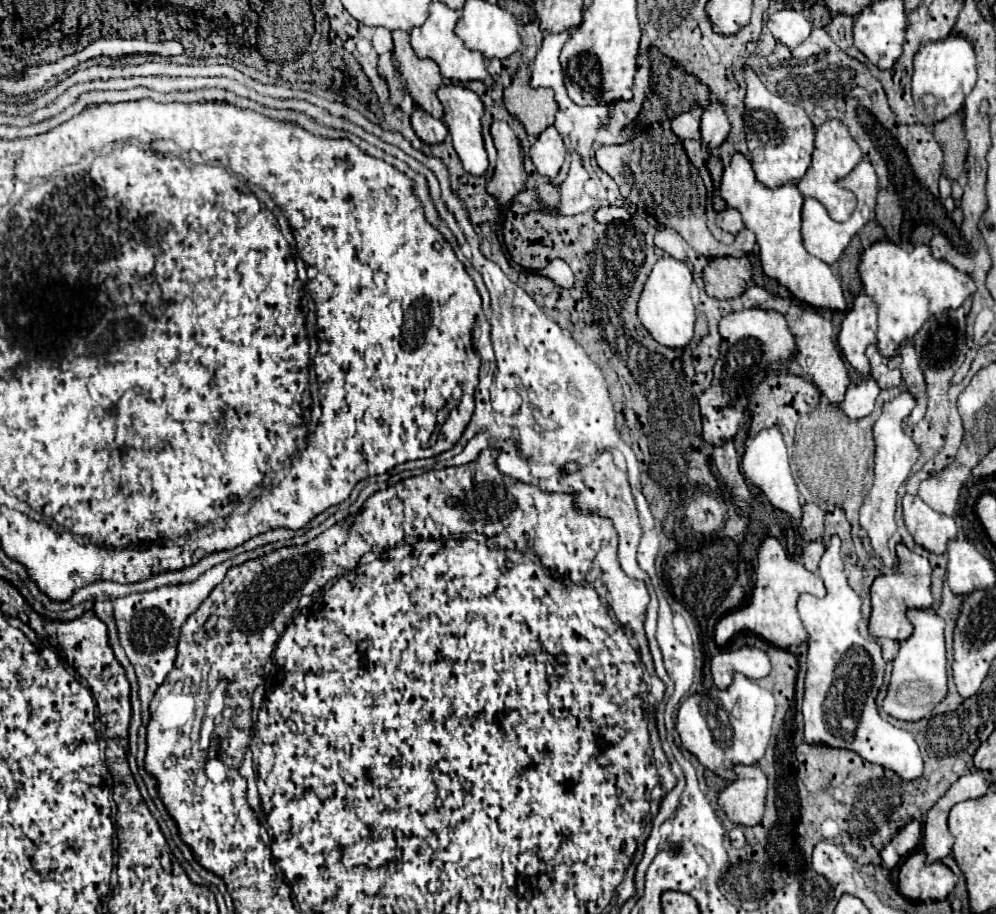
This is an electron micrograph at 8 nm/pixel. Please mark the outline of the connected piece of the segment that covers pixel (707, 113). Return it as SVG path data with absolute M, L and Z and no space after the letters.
M709 102L709 106L703 110L703 116L701 116L701 140L713 148L721 146L729 130L731 130L731 124L729 124L723 104Z

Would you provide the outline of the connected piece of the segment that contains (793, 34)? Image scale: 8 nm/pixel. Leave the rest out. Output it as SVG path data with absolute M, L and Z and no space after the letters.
M779 10L769 16L767 28L785 46L797 48L813 30L811 22L795 10Z

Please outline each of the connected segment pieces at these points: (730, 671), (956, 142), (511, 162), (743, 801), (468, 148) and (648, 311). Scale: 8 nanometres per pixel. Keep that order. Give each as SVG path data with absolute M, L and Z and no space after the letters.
M739 648L735 652L721 652L711 660L711 674L717 688L725 690L733 676L741 672L751 680L765 678L771 672L769 656L757 648Z
M959 114L947 116L945 120L935 124L935 140L941 144L945 154L945 164L943 164L945 176L949 180L957 180L965 170L965 158L969 150L965 126Z
M493 122L491 136L497 148L497 166L485 190L497 198L499 204L509 206L511 198L525 188L527 174L523 170L523 154L515 132L507 122Z
M737 766L737 780L719 794L727 818L741 826L757 826L765 812L767 780L757 766Z
M441 86L437 90L437 98L443 104L445 116L443 122L449 128L451 136L453 136L453 146L461 158L461 164L465 168L465 172L473 174L473 176L483 176L489 162L487 162L487 152L483 146L483 136L481 136L481 116L483 116L483 102L479 100L479 96L463 86Z
M663 256L651 270L645 288L639 298L639 320L647 328L647 332L657 340L659 344L665 344L669 348L683 348L689 344L693 336L693 324L695 324L695 306L691 302L691 290L693 290L693 272L691 268L675 260L671 256Z

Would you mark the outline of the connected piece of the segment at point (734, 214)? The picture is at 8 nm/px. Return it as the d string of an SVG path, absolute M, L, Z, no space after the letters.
M725 208L717 214L717 224L721 230L725 232L731 232L731 234L737 234L739 230L743 230L743 218L741 214L735 210L735 208Z

